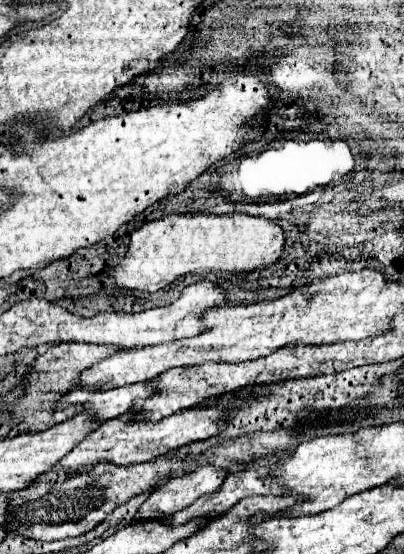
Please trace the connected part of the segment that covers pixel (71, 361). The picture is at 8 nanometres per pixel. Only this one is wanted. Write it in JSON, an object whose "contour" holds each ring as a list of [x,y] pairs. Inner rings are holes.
{"contour":[[[67,342],[61,346],[55,346],[51,350],[47,350],[45,354],[41,354],[35,364],[33,364],[33,374],[27,378],[29,386],[25,390],[23,396],[23,412],[25,416],[21,416],[19,420],[23,422],[23,430],[25,432],[39,432],[39,430],[47,430],[59,422],[65,422],[69,418],[73,418],[75,414],[79,414],[83,410],[81,404],[69,404],[65,408],[55,408],[55,404],[61,400],[63,394],[71,392],[73,388],[77,388],[75,384],[79,382],[79,376],[95,366],[97,362],[113,356],[115,352],[119,352],[121,348],[115,348],[113,344],[85,344],[85,342]]]}

